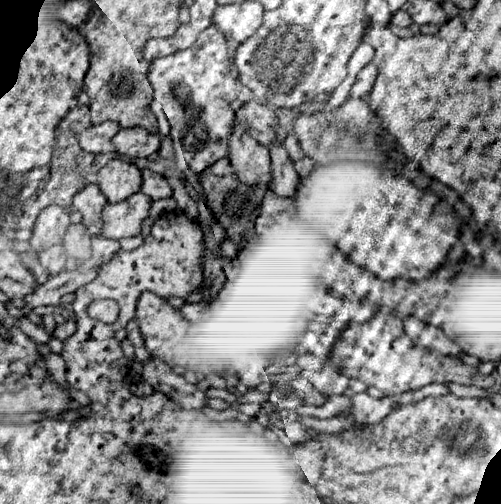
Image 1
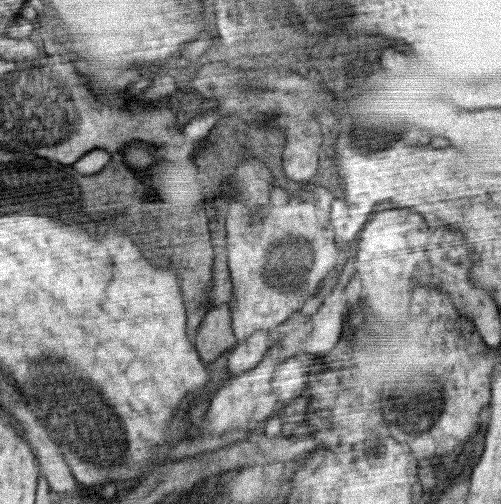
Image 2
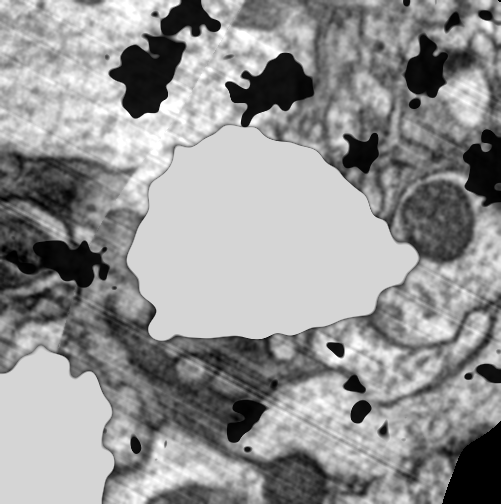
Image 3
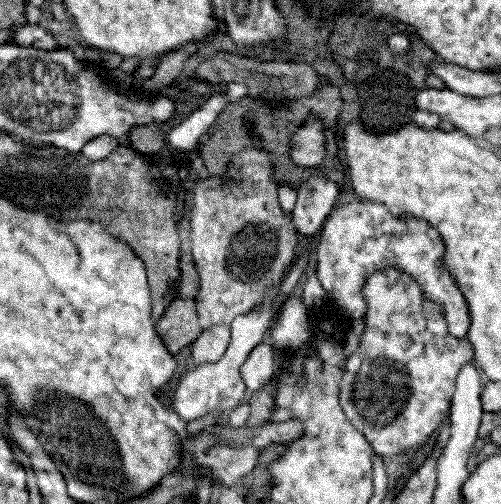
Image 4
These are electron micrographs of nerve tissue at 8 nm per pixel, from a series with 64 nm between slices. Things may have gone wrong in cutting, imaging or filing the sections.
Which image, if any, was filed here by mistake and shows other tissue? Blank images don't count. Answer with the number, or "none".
1

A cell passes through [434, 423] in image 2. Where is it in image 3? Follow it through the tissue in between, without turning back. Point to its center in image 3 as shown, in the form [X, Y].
[447, 250]

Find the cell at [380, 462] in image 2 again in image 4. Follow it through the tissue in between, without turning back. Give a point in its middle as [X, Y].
[324, 482]

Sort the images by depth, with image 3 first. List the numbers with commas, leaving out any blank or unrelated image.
3, 4, 2

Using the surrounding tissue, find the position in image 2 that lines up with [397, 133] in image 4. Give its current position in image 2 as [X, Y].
[389, 147]

